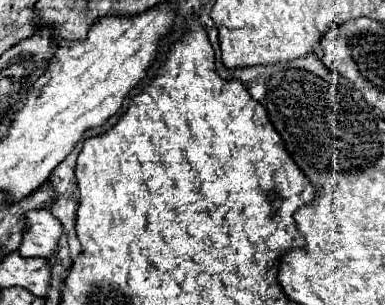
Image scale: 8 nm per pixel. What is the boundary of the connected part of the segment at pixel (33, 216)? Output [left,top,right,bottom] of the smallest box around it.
[17,208,63,258]

